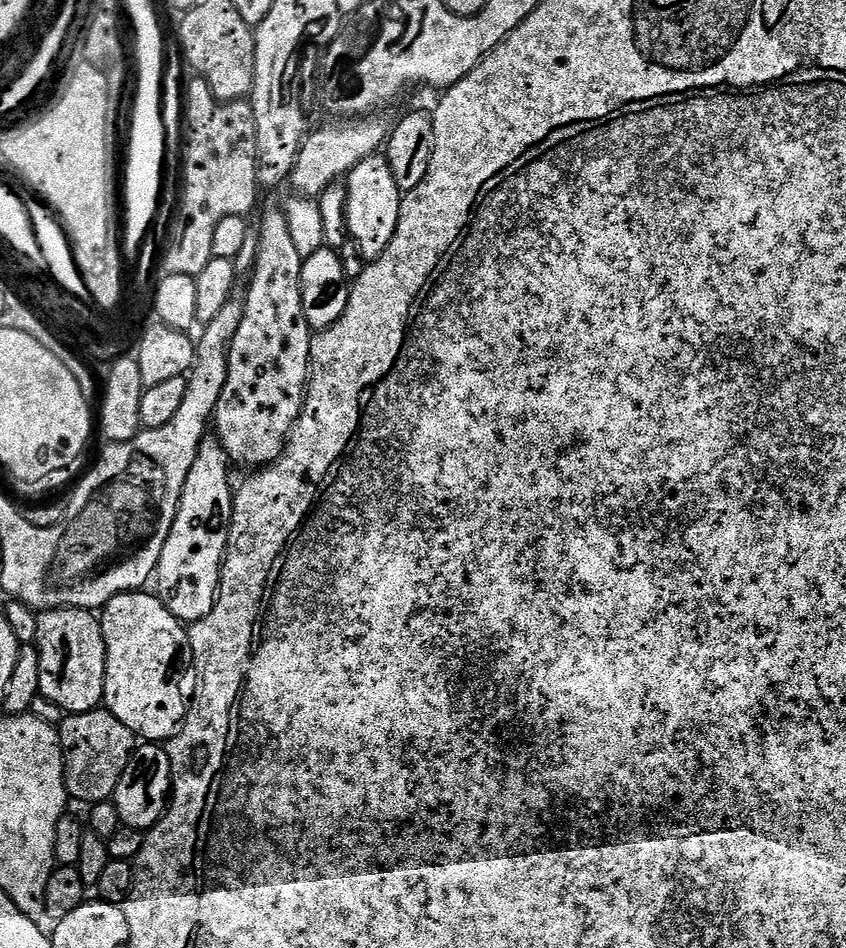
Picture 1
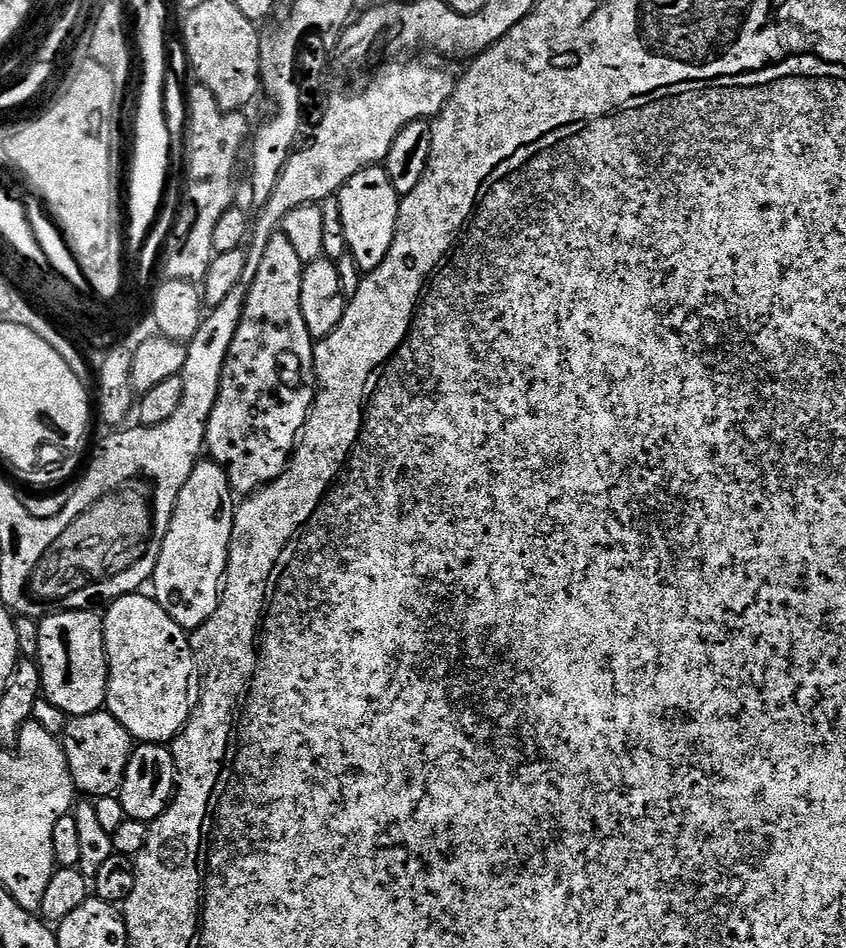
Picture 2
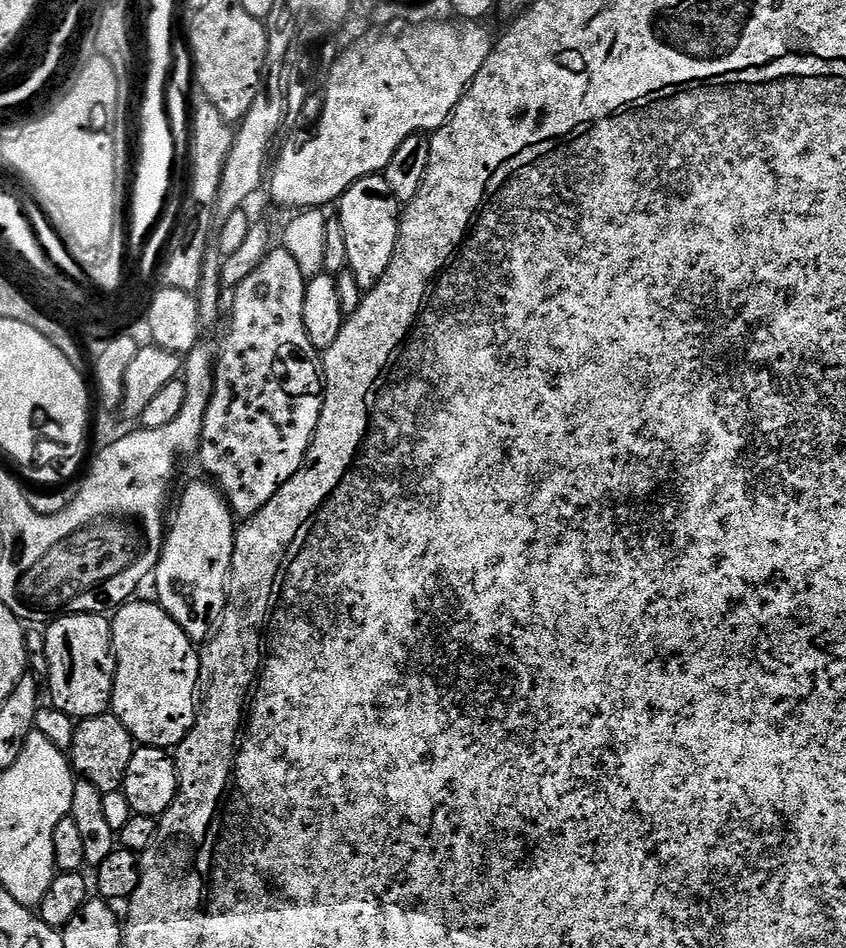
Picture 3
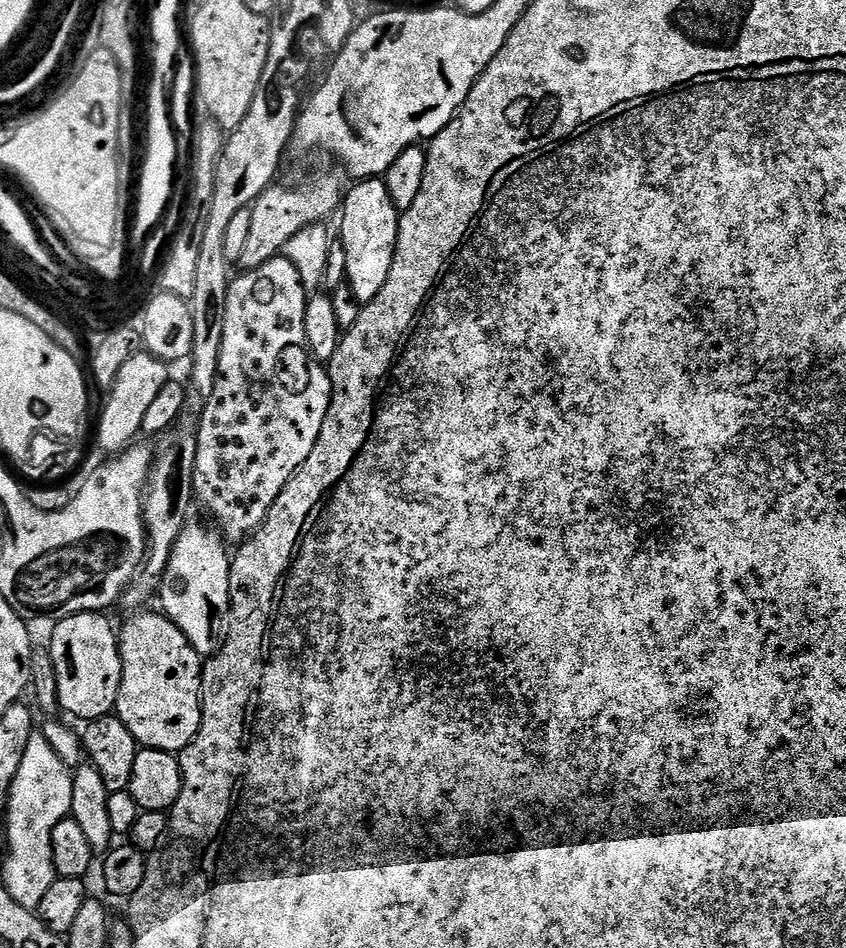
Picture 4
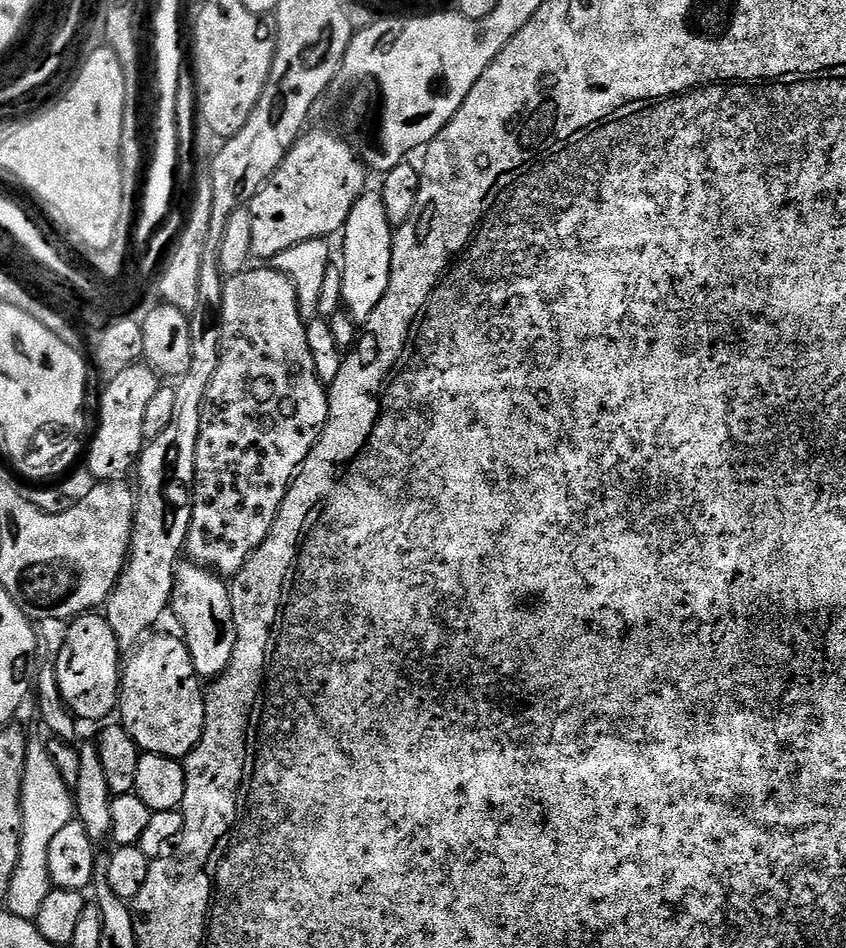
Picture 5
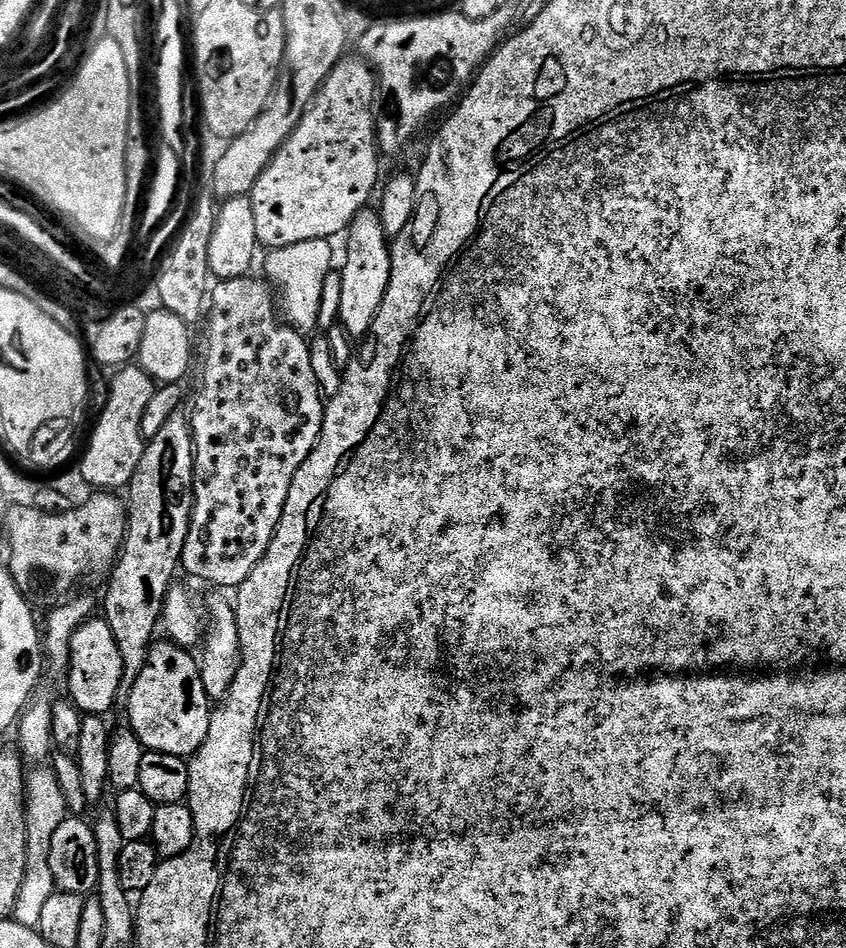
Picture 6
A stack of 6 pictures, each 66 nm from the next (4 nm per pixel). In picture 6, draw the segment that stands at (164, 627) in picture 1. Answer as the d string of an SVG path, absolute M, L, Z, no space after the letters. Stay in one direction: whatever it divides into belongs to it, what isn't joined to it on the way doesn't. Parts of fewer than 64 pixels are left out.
M171 642L160 643L153 643L148 664L126 694L127 723L147 751L191 758L206 742L213 705L202 686L197 657Z

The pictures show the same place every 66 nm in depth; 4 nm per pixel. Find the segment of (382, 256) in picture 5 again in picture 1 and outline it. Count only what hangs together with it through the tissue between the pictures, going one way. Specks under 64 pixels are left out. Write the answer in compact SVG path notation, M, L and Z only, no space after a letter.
M384 154L367 156L358 161L346 177L348 204L345 206L345 218L348 222L348 234L351 243L359 248L359 255L365 261L376 260L390 246L398 226L402 193Z

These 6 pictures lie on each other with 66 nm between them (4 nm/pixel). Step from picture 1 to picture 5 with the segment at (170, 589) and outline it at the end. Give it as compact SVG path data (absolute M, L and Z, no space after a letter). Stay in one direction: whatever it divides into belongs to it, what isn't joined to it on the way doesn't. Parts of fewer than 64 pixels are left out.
M181 563L174 578L170 612L171 615L176 615L176 620L180 623L179 631L184 643L188 645L194 670L199 674L201 681L211 682L221 676L230 666L230 658L234 658L236 641L229 585L201 564Z

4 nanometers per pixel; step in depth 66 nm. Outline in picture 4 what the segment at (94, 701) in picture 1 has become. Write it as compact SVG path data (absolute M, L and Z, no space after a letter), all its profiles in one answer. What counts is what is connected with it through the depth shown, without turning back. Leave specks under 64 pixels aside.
M79 612L73 616L65 616L55 621L56 629L52 632L52 665L56 679L56 697L61 709L81 722L97 720L103 716L113 715L118 690L122 682L122 662L120 661L120 641L117 629L107 620L104 612Z

